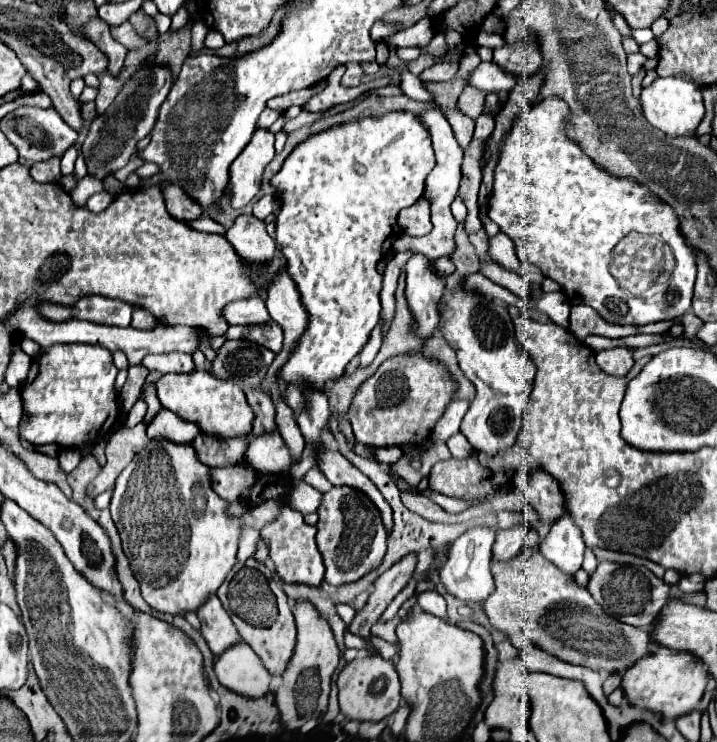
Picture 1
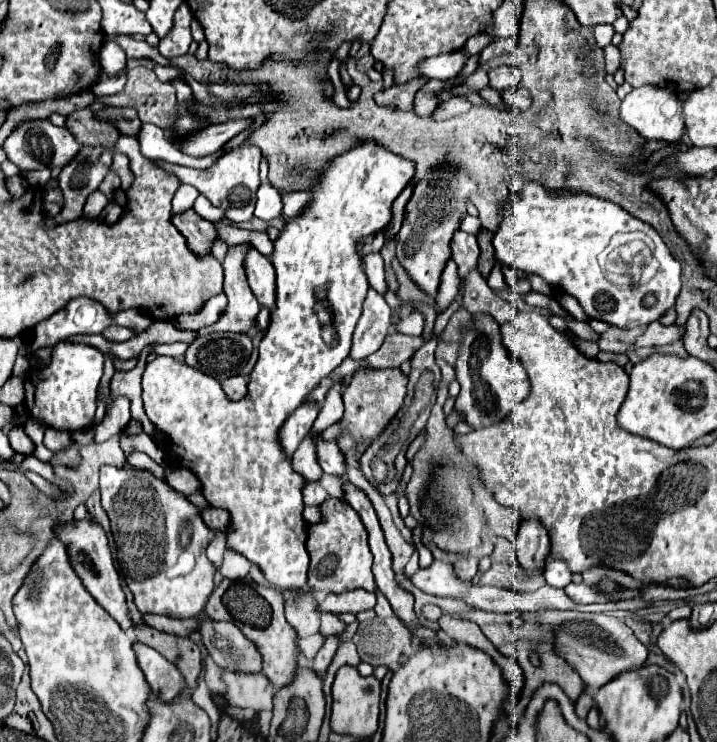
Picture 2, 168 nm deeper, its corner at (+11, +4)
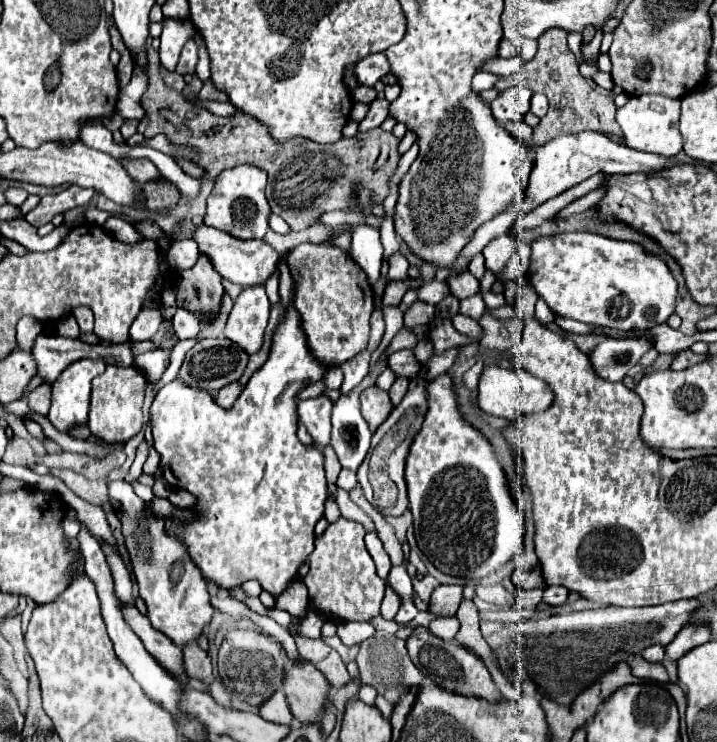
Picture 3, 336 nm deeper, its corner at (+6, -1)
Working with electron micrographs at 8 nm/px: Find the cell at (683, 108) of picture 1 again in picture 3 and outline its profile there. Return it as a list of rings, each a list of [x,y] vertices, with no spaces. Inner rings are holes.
[[[638,95],[630,97],[630,101],[616,109],[616,121],[624,133],[626,145],[638,151],[658,153],[672,157],[682,151],[682,135],[678,131],[678,115],[680,115],[680,99],[670,99],[664,95]]]

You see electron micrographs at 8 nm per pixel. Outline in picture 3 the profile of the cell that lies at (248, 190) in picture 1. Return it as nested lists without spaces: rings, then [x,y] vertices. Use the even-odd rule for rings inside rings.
[[[254,165],[224,169],[222,175],[218,175],[218,179],[214,181],[212,195],[208,197],[208,213],[204,225],[222,229],[238,239],[262,239],[268,231],[270,213],[270,205],[266,199],[266,181],[266,171]]]

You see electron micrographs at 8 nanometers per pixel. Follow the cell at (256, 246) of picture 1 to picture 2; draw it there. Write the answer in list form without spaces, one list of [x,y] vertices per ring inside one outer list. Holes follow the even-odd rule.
[[[239,244],[231,246],[227,252],[223,270],[225,270],[225,294],[229,302],[223,316],[219,318],[217,324],[211,326],[211,330],[249,334],[255,328],[259,302],[247,284],[245,270],[241,268],[241,258],[245,258],[245,250],[249,248],[251,248],[249,244]]]

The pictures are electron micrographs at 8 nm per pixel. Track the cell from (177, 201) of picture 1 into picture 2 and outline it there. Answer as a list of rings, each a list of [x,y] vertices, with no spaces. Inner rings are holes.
[[[187,210],[185,214],[173,216],[171,222],[177,226],[177,230],[181,230],[181,234],[187,240],[187,246],[193,254],[197,256],[205,256],[209,254],[213,242],[217,240],[217,230],[215,224],[201,218],[195,210]]]

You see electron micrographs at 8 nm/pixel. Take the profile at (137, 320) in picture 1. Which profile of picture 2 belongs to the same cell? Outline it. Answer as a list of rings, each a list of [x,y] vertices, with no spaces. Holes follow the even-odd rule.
[[[111,326],[109,330],[103,332],[103,338],[109,340],[109,342],[125,342],[125,340],[129,340],[129,338],[133,338],[133,336],[135,336],[135,334],[123,330],[123,326]]]

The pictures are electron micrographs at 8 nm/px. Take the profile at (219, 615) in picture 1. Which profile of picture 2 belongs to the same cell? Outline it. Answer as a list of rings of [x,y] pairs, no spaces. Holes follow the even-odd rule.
[[[199,614],[197,620],[201,622],[199,632],[203,644],[219,668],[241,674],[257,674],[263,670],[257,646],[237,626],[231,622],[213,622],[205,614]]]

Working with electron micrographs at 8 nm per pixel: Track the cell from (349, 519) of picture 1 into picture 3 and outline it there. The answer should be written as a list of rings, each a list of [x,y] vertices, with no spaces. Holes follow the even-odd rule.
[[[346,517],[330,523],[328,529],[316,537],[316,547],[310,561],[310,571],[302,579],[308,587],[310,603],[316,611],[326,613],[324,617],[336,621],[368,621],[380,613],[380,603],[384,599],[386,583],[376,575],[374,561],[366,551],[364,543],[366,529]]]

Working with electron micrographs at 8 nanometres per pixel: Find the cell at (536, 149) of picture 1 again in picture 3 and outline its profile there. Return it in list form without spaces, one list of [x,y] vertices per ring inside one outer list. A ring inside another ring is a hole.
[[[572,231],[560,235],[538,237],[530,243],[530,281],[536,293],[548,303],[548,307],[568,319],[582,321],[596,327],[612,329],[648,329],[650,325],[666,323],[674,313],[674,303],[678,297],[678,281],[670,273],[666,261],[660,255],[650,253],[644,245],[636,241],[612,239],[592,231]]]

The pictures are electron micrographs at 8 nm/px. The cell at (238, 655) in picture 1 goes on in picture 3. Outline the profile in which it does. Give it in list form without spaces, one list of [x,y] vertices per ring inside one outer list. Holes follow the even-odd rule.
[[[278,689],[270,699],[266,699],[260,707],[258,713],[262,719],[272,721],[272,723],[280,723],[280,725],[292,725],[292,713],[288,709],[286,703],[286,695],[282,693],[282,689]]]

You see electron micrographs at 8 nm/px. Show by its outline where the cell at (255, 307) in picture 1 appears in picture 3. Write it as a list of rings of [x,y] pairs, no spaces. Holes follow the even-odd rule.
[[[178,307],[172,317],[172,325],[174,325],[178,339],[192,339],[194,337],[194,315],[190,311]]]

